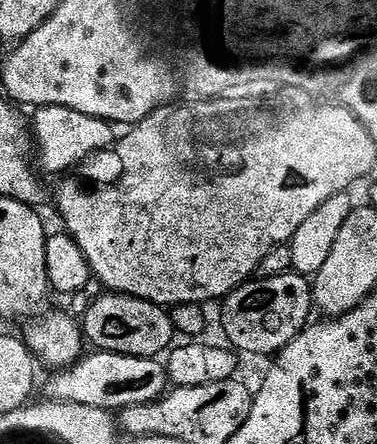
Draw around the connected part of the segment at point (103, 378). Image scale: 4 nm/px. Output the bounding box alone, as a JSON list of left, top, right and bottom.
[42,350,169,412]

